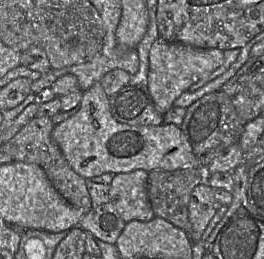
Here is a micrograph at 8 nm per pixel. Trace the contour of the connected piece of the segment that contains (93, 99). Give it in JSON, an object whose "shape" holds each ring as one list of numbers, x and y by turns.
{"shape":[[99,82,83,92,78,112,56,125,51,136,71,168,84,179,91,179,104,173,127,173,138,169,152,172,201,168,180,127,174,124,131,126,115,120,110,112,108,96]]}

